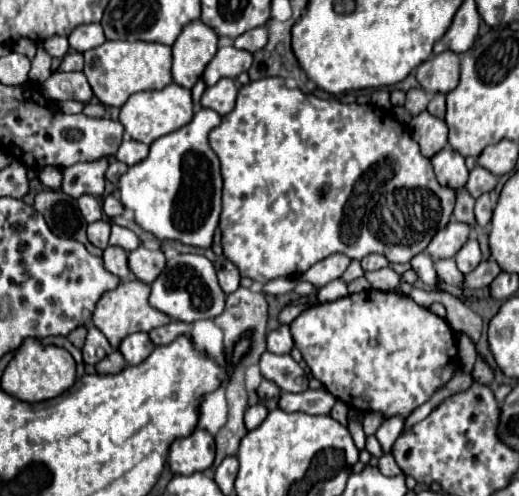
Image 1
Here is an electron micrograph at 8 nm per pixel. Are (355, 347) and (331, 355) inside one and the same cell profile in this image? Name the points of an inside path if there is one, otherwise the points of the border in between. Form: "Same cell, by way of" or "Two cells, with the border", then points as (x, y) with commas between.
Same cell, by way of (340, 342)

